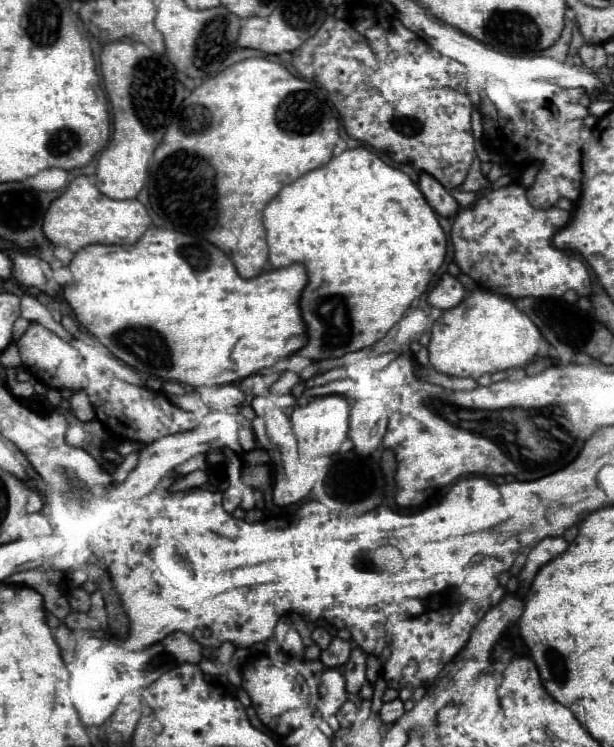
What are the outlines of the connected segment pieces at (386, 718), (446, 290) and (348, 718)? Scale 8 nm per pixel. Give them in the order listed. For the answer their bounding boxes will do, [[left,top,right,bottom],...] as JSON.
[[379,698,405,724],[429,274,465,310],[337,700,357,728]]

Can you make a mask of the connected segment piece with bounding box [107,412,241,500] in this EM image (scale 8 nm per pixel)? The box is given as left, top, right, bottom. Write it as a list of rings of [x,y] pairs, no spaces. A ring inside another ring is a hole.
[[[209,412],[195,430],[189,432],[179,432],[175,436],[163,436],[159,440],[155,440],[153,444],[145,446],[139,452],[139,462],[137,466],[129,472],[127,480],[119,486],[115,486],[113,490],[109,490],[107,498],[109,500],[121,500],[121,498],[141,498],[145,494],[151,494],[157,484],[161,482],[161,478],[167,476],[167,472],[171,472],[175,466],[187,462],[189,458],[197,456],[197,454],[205,454],[207,450],[213,448],[231,448],[235,452],[241,452],[239,440],[237,440],[237,432],[239,432],[239,414],[231,414],[231,412]]]

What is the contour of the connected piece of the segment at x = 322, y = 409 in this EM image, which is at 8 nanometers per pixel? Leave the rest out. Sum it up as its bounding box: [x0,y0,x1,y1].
[291,396,349,458]

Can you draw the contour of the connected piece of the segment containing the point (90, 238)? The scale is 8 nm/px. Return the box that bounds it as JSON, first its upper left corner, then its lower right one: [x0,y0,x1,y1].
[43,174,151,252]

